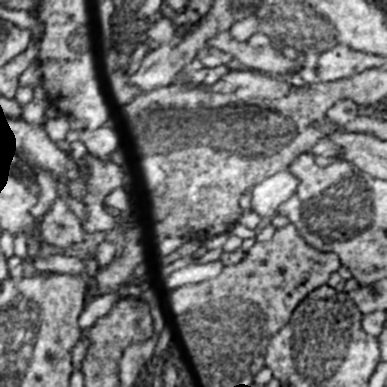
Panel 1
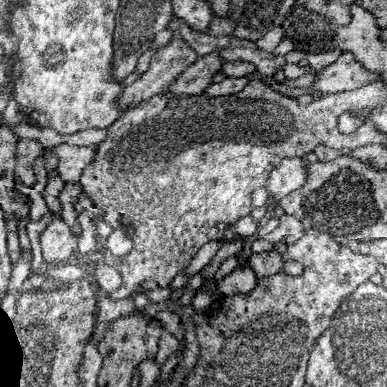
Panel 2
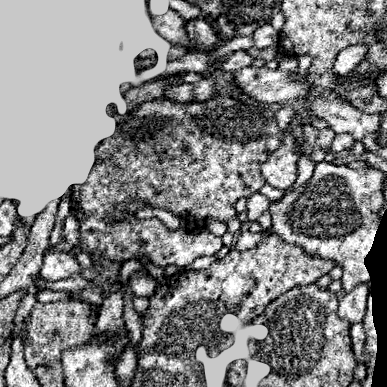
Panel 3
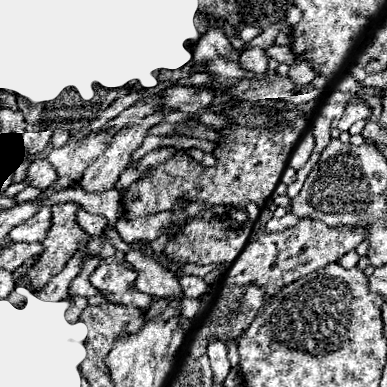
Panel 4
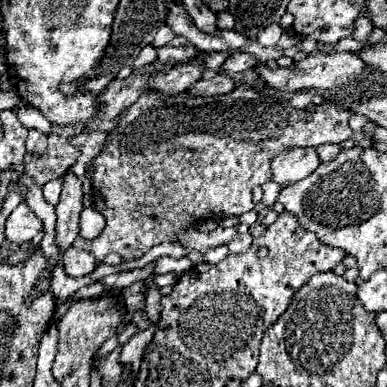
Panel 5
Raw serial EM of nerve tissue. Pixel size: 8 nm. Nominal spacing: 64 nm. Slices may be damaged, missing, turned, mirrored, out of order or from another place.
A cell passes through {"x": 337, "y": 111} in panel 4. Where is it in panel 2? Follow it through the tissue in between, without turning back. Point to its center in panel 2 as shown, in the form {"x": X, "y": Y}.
{"x": 177, "y": 168}

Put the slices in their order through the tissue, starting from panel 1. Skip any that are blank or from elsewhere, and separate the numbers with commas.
1, 2, 5, 3, 4

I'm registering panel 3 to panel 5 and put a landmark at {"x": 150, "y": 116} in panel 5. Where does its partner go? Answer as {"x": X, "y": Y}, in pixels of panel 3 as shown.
{"x": 141, "y": 117}

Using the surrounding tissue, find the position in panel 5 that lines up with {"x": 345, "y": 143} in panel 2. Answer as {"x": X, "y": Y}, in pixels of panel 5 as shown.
{"x": 354, "y": 136}

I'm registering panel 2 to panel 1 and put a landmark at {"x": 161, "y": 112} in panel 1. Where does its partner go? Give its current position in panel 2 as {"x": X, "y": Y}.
{"x": 175, "y": 111}

